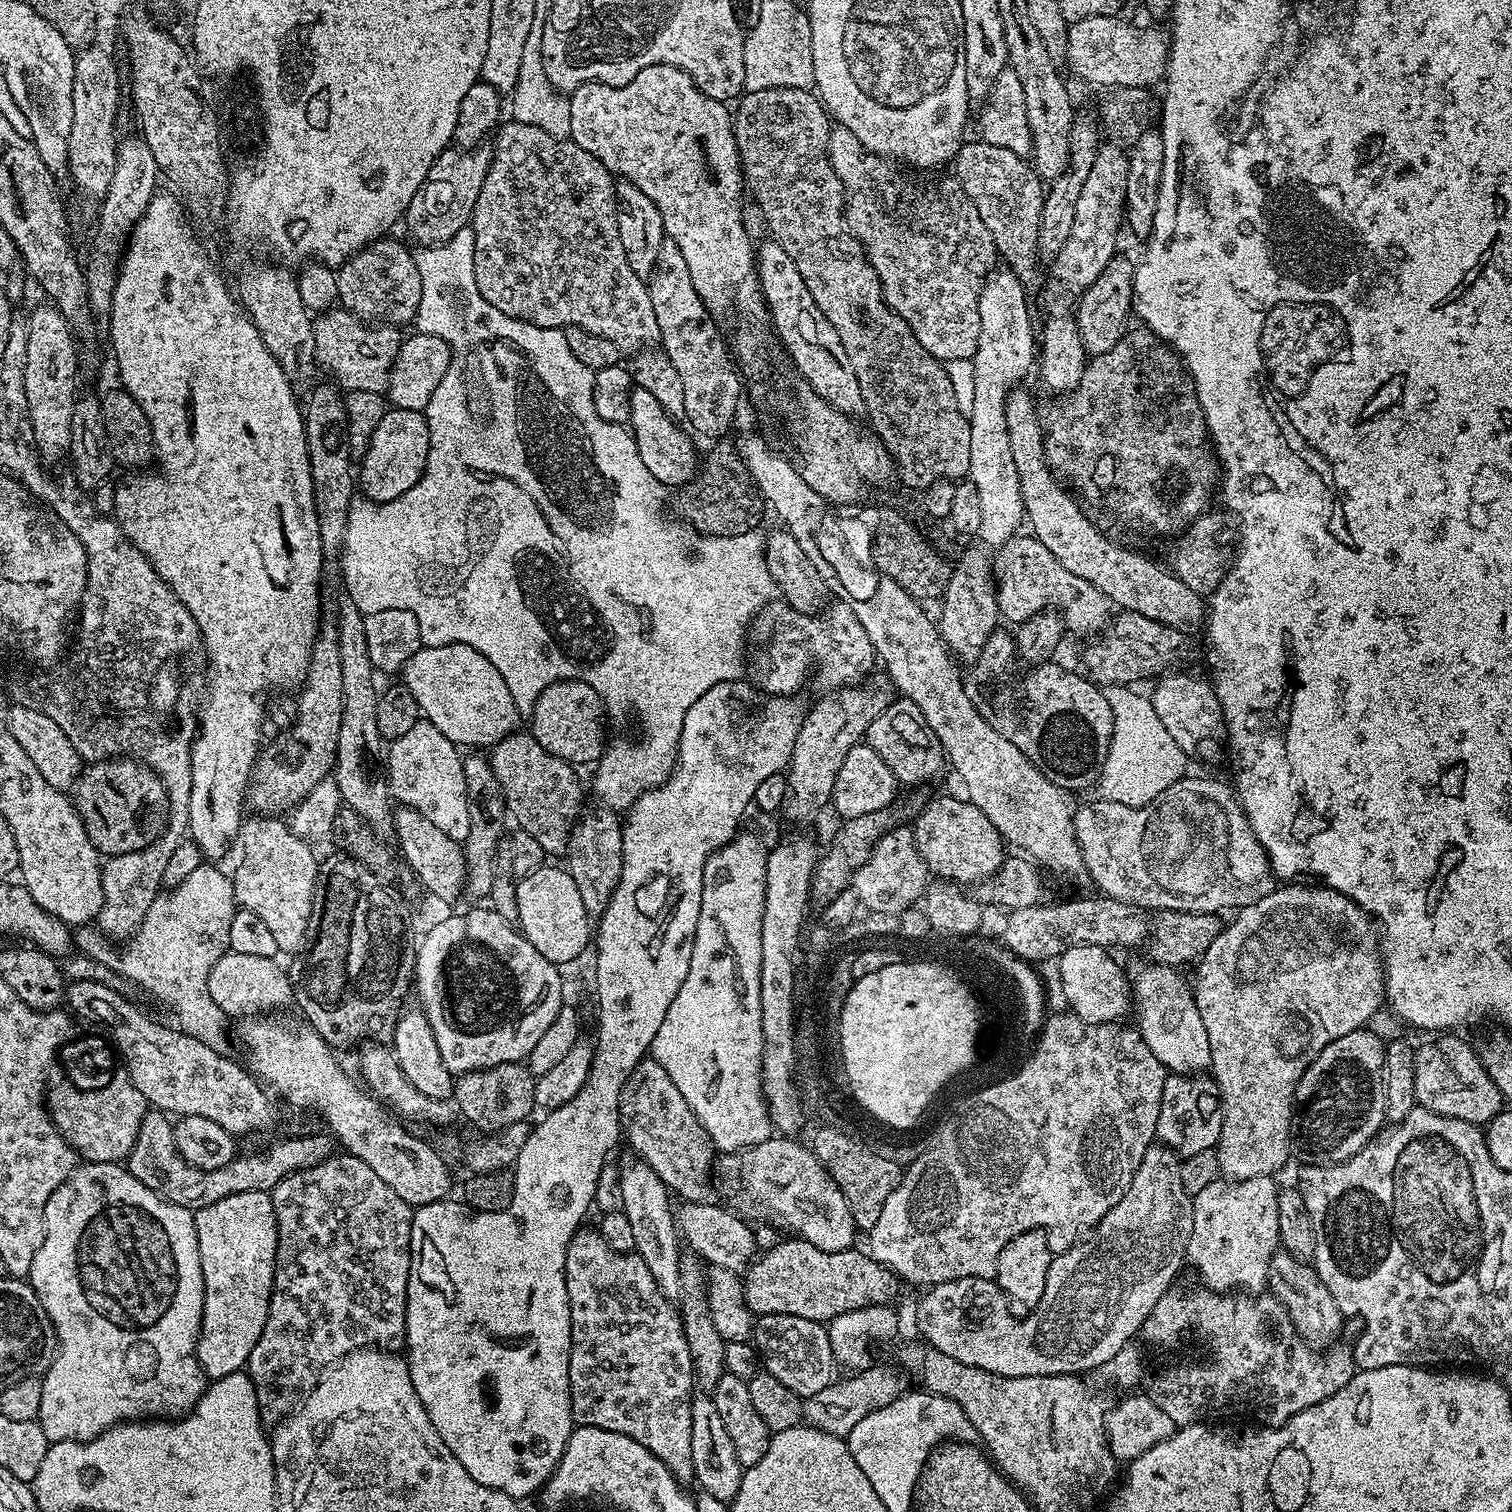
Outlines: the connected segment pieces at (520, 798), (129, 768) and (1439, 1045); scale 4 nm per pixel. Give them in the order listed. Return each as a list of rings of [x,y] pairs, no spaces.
[[[531,734],[520,735],[507,736],[492,745],[490,749],[492,769],[504,791],[504,803],[508,805],[511,819],[513,821],[516,819],[520,823],[517,824],[519,831],[530,834],[530,838],[534,838],[549,857],[563,857],[568,850],[572,829],[582,815],[577,769],[562,758],[555,757],[549,750],[544,750]]]
[[[113,757],[111,760],[97,760],[81,771],[80,779],[74,785],[76,812],[82,818],[86,834],[101,857],[111,858],[122,854],[136,853],[160,839],[167,828],[169,814],[168,791],[160,777],[140,761],[128,757]]]
[[[1440,1034],[1433,1044],[1415,1049],[1414,1094],[1421,1108],[1434,1114],[1465,1120],[1477,1126],[1486,1126],[1505,1107],[1504,1096],[1494,1086],[1485,1070],[1477,1049],[1471,1048],[1460,1034]]]

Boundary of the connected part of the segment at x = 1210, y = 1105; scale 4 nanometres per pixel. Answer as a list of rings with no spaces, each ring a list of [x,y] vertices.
[[[1168,1074],[1164,1077],[1162,1086],[1162,1106],[1158,1110],[1158,1126],[1156,1127],[1156,1140],[1165,1148],[1175,1152],[1177,1157],[1188,1159],[1194,1154],[1211,1152],[1220,1143],[1220,1131],[1224,1121],[1224,1112],[1220,1109],[1220,1093],[1216,1091],[1215,1080],[1207,1075],[1193,1074],[1191,1076],[1178,1076]]]

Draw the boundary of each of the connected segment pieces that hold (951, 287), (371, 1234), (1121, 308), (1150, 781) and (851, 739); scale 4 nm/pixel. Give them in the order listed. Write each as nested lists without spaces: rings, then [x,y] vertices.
[[[836,126],[829,131],[828,161],[832,164],[834,174],[838,174],[838,178],[844,187],[844,223],[848,231],[851,232],[852,237],[864,249],[866,259],[878,274],[878,282],[884,295],[884,301],[902,317],[906,322],[906,326],[910,326],[914,338],[918,338],[920,345],[935,360],[947,362],[952,359],[966,359],[971,361],[972,355],[976,353],[976,347],[978,346],[978,330],[980,329],[978,326],[978,298],[980,297],[980,288],[983,286],[984,279],[988,277],[989,272],[993,271],[995,264],[992,263],[998,260],[996,244],[992,240],[990,230],[986,230],[986,222],[982,222],[982,214],[978,214],[978,206],[974,206],[974,202],[966,194],[966,190],[962,190],[960,181],[956,179],[955,175],[936,176],[940,174],[917,174],[915,171],[905,170],[883,156],[875,156],[873,152],[868,152],[862,146],[862,142],[858,142],[858,138],[854,138],[854,134],[850,134],[848,128]]]
[[[333,1154],[318,1166],[282,1178],[270,1193],[279,1226],[276,1273],[266,1326],[262,1326],[262,1338],[250,1350],[246,1365],[256,1387],[260,1420],[266,1426],[279,1424],[293,1411],[296,1388],[315,1385],[321,1373],[351,1352],[379,1345],[380,1328],[384,1328],[385,1349],[403,1349],[408,1339],[406,1302],[412,1265],[413,1205],[402,1202],[366,1162],[349,1154],[341,1155]]]
[[[1123,254],[1113,256],[1112,261],[1098,274],[1098,278],[1081,294],[1074,308],[1074,319],[1078,326],[1080,341],[1089,357],[1101,356],[1110,351],[1126,331],[1124,323],[1132,307],[1132,283],[1136,273],[1133,261],[1128,261]]]
[[[1112,686],[1107,689],[1110,710],[1114,714],[1114,730],[1106,762],[1100,771],[1100,778],[1094,785],[1097,797],[1106,802],[1122,802],[1122,806],[1137,808],[1146,806],[1162,790],[1183,780],[1189,757],[1170,738],[1166,726],[1154,714],[1154,706],[1147,695],[1139,696],[1128,686]]]
[[[857,682],[829,691],[812,709],[807,709],[798,738],[794,738],[792,756],[788,759],[788,796],[784,799],[783,815],[792,820],[808,820],[823,804],[831,801],[834,782],[847,751],[865,739],[870,722],[892,704],[894,692],[891,687],[864,686]]]

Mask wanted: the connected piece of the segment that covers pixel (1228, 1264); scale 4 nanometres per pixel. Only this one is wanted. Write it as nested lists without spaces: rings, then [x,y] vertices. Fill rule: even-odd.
[[[1271,1176],[1227,1181],[1217,1178],[1202,1186],[1192,1196],[1192,1217],[1194,1226],[1188,1239],[1186,1260],[1196,1267],[1200,1280],[1209,1292],[1221,1294],[1260,1294],[1268,1288],[1268,1271],[1271,1258],[1280,1245],[1278,1234],[1278,1184]]]

